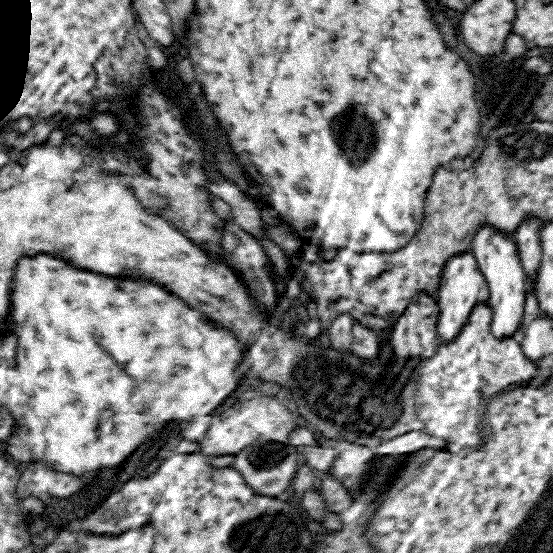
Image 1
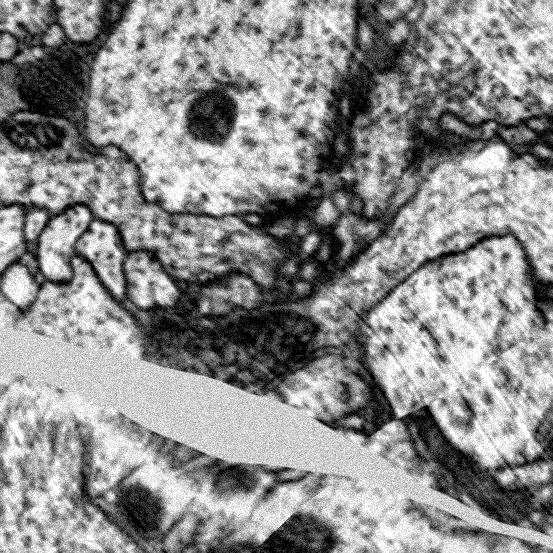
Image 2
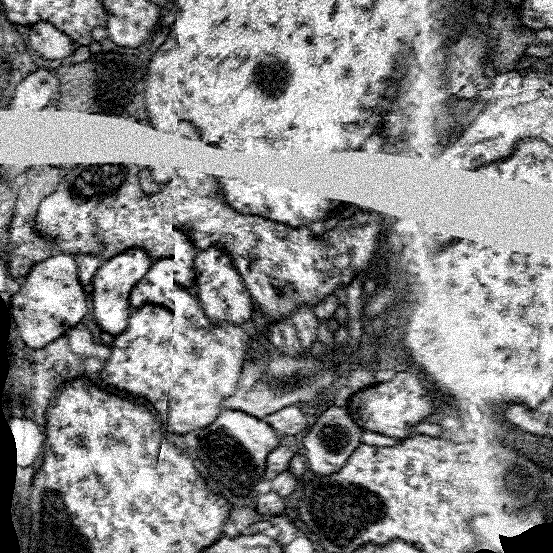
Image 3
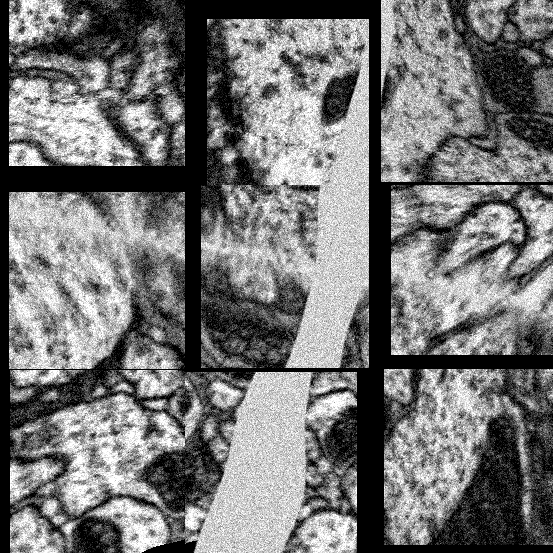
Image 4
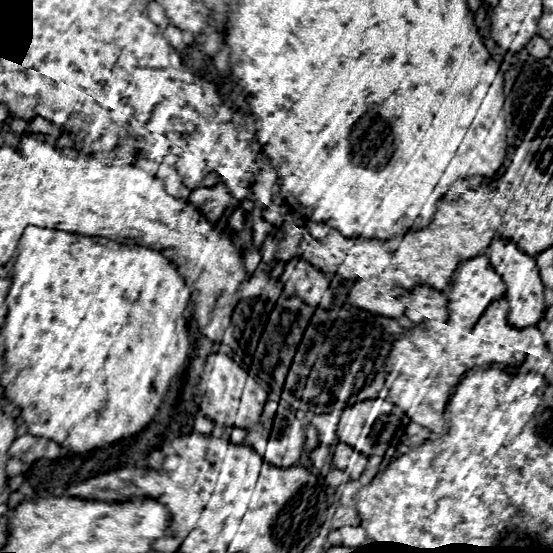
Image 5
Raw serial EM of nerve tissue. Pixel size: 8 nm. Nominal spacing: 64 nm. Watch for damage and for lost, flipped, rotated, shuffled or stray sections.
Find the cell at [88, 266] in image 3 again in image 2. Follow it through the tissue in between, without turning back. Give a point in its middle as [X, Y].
[37, 217]

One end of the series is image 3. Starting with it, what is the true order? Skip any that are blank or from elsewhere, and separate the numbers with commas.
3, 4, 1, 2, 5

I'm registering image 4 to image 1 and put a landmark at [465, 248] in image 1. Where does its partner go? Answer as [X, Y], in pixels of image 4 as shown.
[510, 200]

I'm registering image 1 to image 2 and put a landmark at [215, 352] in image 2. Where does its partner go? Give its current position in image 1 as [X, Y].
[362, 389]

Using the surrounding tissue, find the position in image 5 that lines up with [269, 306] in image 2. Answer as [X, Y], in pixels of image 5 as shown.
[270, 294]

